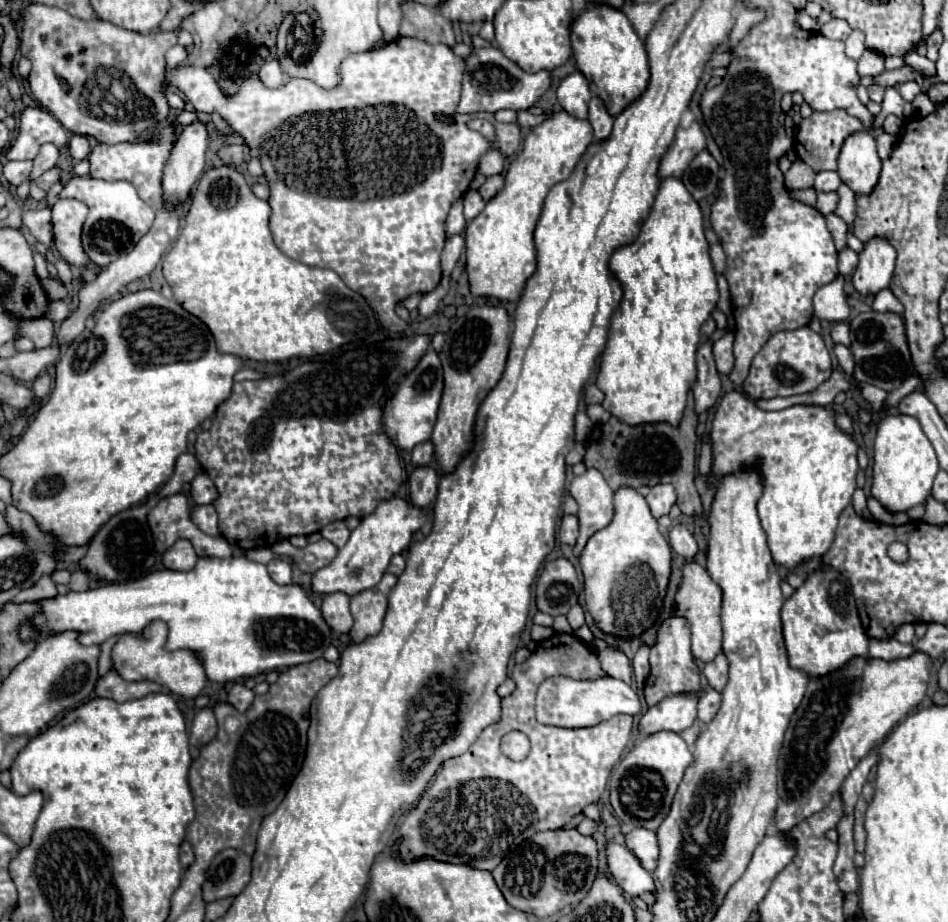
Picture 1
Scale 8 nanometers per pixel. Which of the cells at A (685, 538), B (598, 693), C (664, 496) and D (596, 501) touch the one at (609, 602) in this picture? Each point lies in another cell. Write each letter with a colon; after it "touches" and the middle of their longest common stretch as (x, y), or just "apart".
A: touches (670, 545)
B: apart
C: touches (649, 509)
D: touches (600, 528)

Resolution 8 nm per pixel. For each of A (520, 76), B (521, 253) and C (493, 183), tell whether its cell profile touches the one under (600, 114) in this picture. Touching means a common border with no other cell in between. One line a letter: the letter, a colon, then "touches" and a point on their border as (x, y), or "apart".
A: apart
B: touches (592, 129)
C: apart

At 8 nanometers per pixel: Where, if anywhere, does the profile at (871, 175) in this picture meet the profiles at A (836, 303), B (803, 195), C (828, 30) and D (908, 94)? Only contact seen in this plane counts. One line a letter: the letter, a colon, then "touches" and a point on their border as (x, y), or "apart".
A: apart
B: apart
C: apart
D: apart

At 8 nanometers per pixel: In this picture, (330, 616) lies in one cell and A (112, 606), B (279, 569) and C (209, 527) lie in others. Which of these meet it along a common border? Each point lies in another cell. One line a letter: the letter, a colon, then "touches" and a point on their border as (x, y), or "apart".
A: touches (325, 621)
B: apart
C: apart

